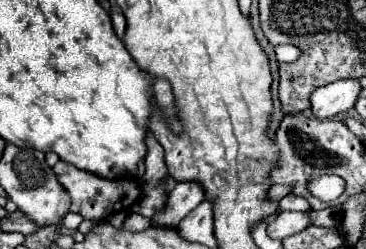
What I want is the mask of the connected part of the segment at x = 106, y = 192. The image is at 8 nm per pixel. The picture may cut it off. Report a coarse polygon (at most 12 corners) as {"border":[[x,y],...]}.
{"border":[[57,162],[53,172],[69,192],[69,210],[105,220],[129,210],[137,180],[101,180]]}

